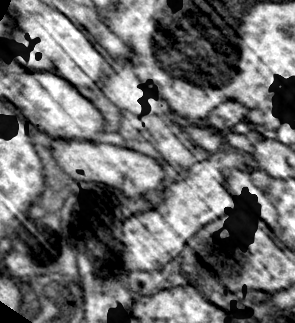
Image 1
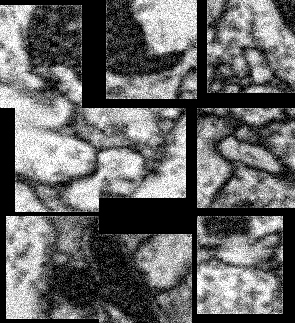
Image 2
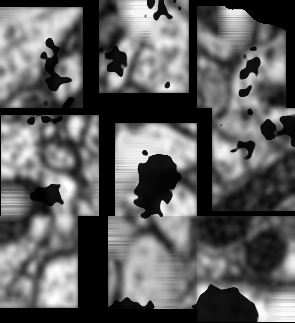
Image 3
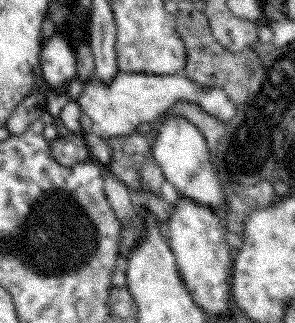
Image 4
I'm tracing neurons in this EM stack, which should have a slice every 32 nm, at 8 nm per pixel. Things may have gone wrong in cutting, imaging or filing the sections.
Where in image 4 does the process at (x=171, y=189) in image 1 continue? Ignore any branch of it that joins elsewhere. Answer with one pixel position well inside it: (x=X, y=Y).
(x=112, y=109)

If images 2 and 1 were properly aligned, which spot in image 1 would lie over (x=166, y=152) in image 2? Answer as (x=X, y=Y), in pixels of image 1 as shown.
(x=188, y=179)

